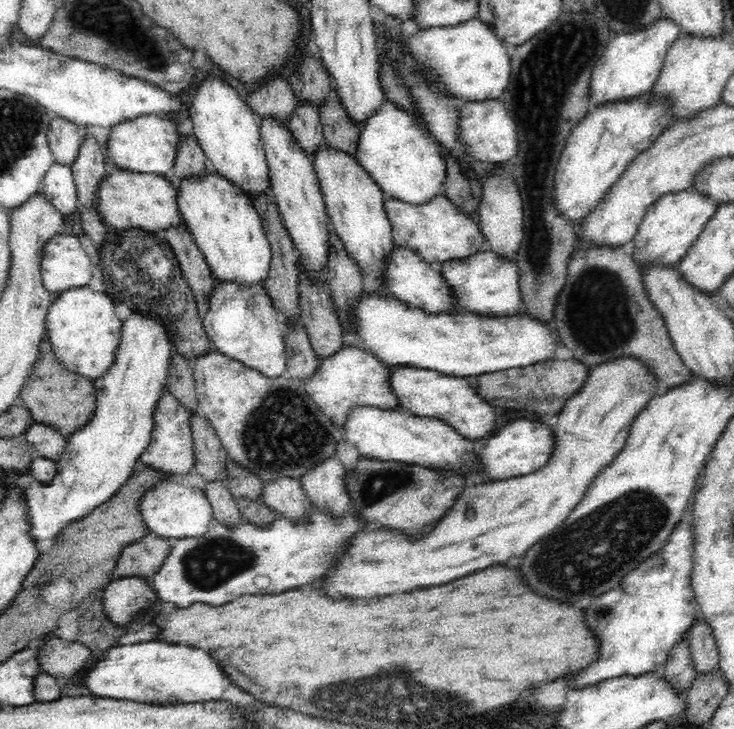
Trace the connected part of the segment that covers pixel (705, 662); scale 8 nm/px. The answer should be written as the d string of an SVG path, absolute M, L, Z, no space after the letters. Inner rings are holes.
M705 619L697 620L684 638L688 640L688 645L690 645L691 657L697 674L718 669L718 643L714 639L714 631Z

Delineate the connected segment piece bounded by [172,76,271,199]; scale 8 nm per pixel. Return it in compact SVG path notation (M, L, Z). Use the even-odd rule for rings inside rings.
M208 76L198 88L190 104L192 134L186 130L178 138L178 153L175 156L173 172L178 178L190 174L203 174L206 170L216 170L236 186L240 186L253 199L258 194L270 193L270 171L262 142L260 118L238 92L220 78Z

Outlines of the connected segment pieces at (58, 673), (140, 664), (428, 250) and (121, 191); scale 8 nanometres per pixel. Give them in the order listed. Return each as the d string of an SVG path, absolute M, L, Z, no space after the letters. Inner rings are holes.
M45 636L46 642L38 648L41 672L54 678L72 678L88 665L91 650L81 643L68 642L58 636Z
M152 640L111 648L106 658L96 662L85 675L82 686L85 693L94 697L170 706L218 701L232 688L232 682L204 650Z
M442 193L430 198L428 202L418 204L388 198L384 202L384 208L391 223L392 239L396 246L416 251L422 260L429 263L434 260L443 263L472 256L485 240L479 228L479 220L464 213Z
M119 169L113 174L105 175L95 191L95 208L106 226L118 230L140 227L142 230L161 235L162 232L178 227L181 222L178 189L159 174L142 174L141 172Z

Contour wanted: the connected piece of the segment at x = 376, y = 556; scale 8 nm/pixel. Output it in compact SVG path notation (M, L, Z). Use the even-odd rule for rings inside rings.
M620 357L609 361L590 367L582 388L566 401L562 412L559 412L553 430L554 450L542 468L516 478L486 484L472 482L464 486L450 510L446 510L446 514L442 514L426 534L412 536L402 530L379 527L360 532L356 538L349 540L349 548L341 554L338 566L334 566L330 574L322 578L318 588L326 590L330 598L370 598L378 594L398 594L414 588L438 586L476 570L484 570L492 564L502 564L512 556L522 556L534 542L556 530L582 500L598 472L604 470L626 446L634 419L646 408L648 401L661 392L657 388L659 382L656 375L636 357Z

